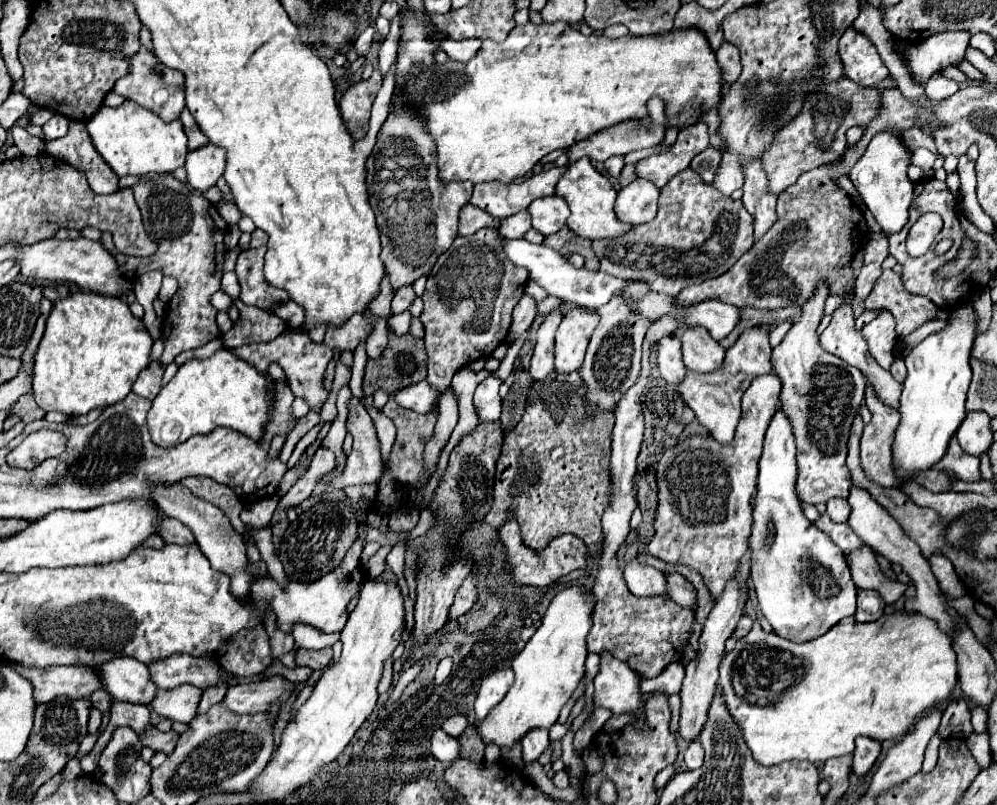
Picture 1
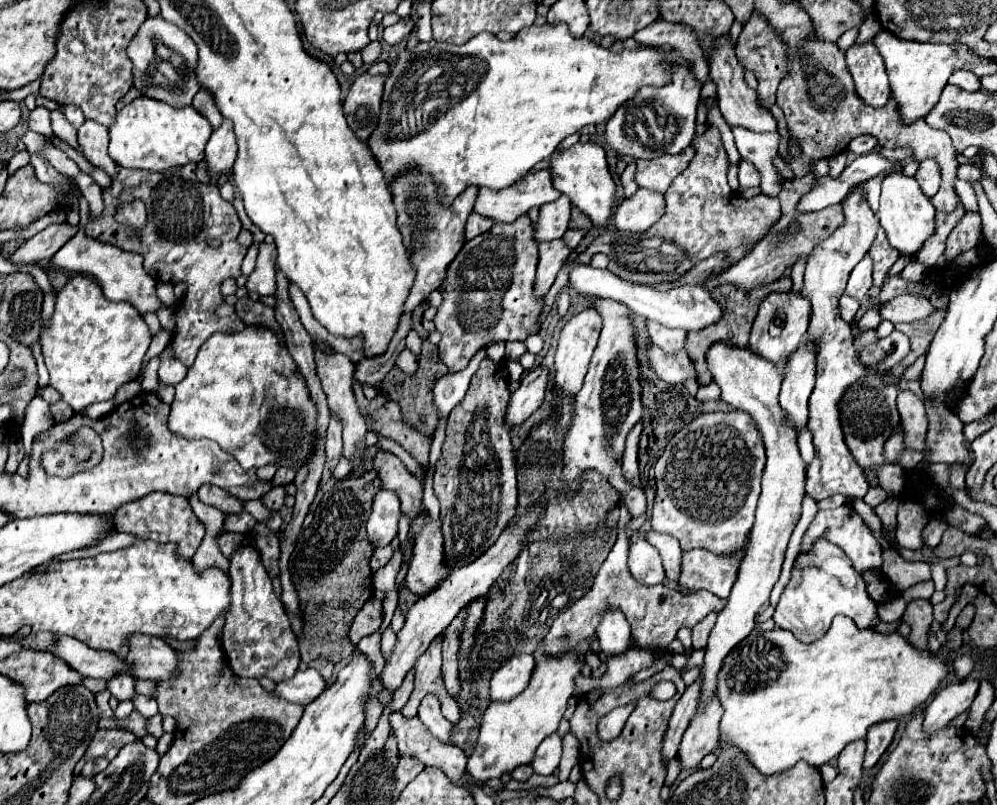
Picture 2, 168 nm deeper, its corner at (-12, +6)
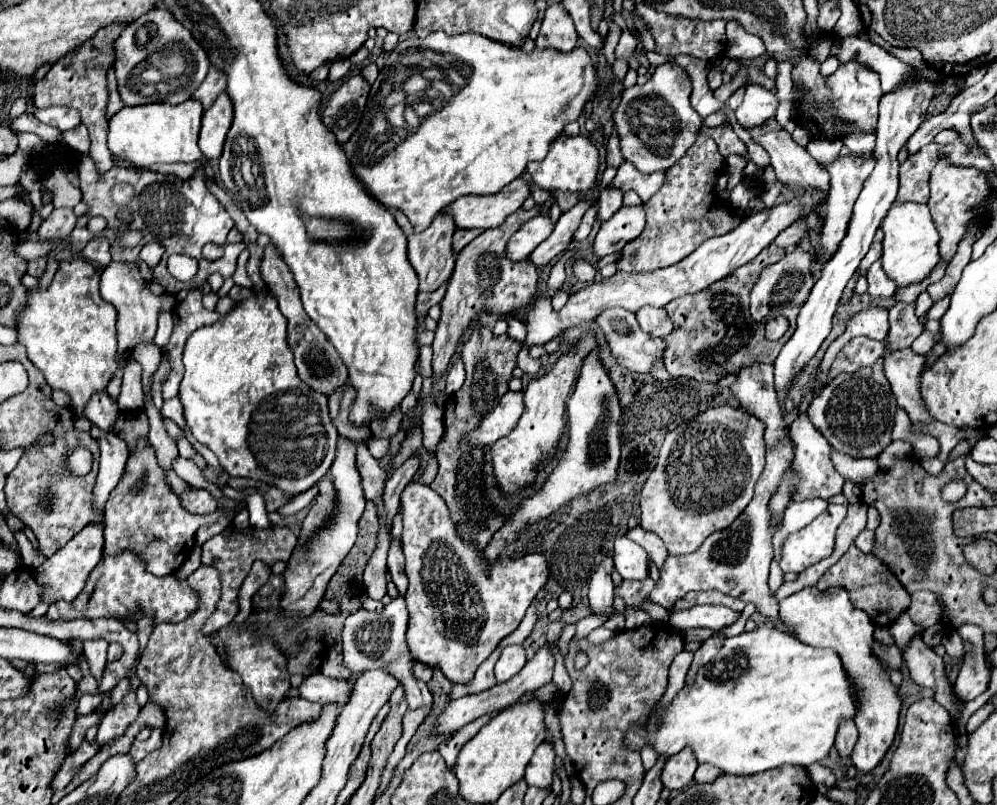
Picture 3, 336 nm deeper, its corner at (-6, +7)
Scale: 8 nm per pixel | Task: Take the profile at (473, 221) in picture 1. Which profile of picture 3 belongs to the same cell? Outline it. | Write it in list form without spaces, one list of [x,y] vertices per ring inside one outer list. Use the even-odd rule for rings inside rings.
[[[457,230],[453,234],[453,254],[459,254],[473,238],[477,238],[483,230]]]

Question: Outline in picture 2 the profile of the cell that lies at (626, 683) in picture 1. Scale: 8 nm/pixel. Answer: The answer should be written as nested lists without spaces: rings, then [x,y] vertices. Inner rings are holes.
[[[609,611],[607,615],[603,615],[603,623],[599,625],[597,639],[601,643],[601,651],[607,657],[623,655],[629,649],[629,641],[631,641],[629,623],[623,617],[623,613]]]

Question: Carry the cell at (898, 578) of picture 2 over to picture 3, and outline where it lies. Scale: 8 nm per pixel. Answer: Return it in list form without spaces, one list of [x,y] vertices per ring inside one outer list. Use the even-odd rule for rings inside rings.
[[[863,530],[863,532],[855,538],[855,546],[861,548],[863,552],[871,552],[871,548],[873,548],[873,532],[871,532],[871,530]]]

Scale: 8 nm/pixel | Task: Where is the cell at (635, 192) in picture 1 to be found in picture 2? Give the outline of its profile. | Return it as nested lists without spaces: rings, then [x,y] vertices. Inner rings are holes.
[[[639,187],[637,193],[615,209],[615,227],[621,231],[647,231],[661,219],[665,211],[665,197],[659,191]]]

